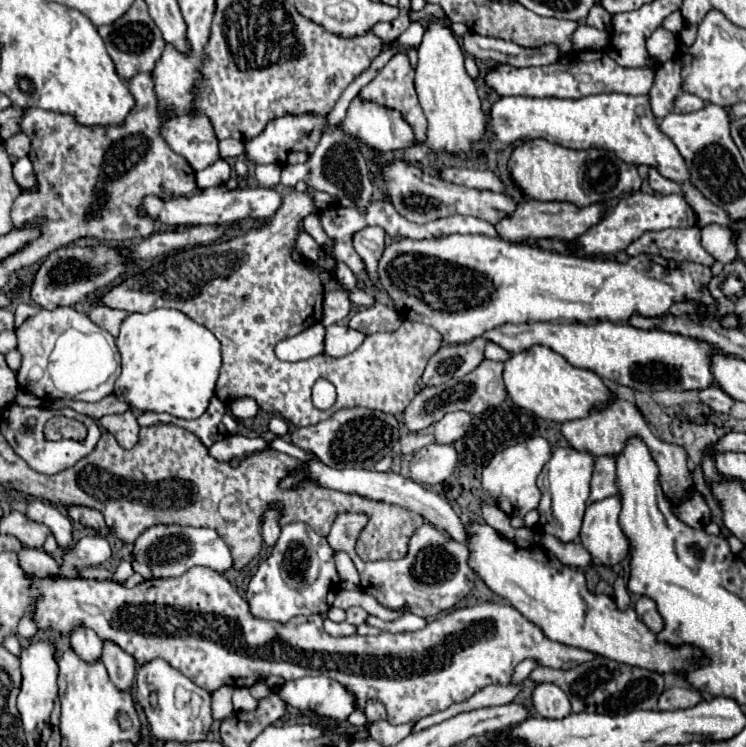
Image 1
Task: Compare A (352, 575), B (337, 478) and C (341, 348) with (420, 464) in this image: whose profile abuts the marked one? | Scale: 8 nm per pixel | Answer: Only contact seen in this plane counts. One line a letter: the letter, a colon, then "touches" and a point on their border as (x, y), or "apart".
A: apart
B: touches (415, 481)
C: apart

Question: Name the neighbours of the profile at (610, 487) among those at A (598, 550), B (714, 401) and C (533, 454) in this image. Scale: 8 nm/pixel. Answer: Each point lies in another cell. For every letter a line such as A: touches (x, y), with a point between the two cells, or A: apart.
A: touches (603, 498)
B: apart
C: apart

